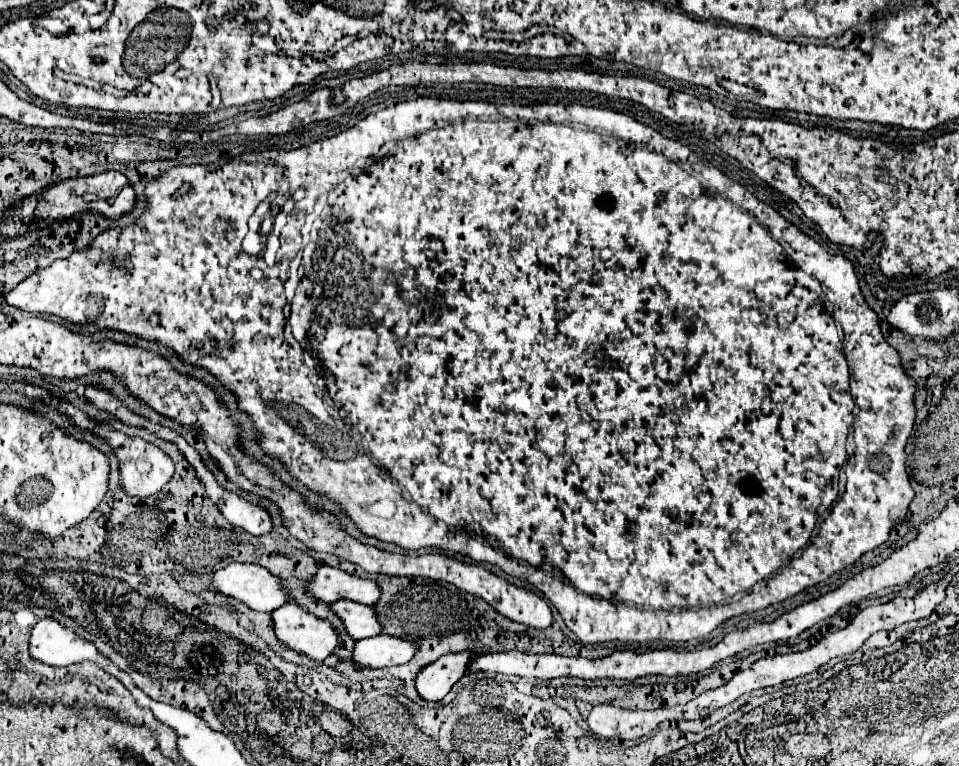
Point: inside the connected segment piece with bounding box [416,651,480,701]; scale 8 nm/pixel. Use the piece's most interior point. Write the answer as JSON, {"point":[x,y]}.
{"point":[434,681]}

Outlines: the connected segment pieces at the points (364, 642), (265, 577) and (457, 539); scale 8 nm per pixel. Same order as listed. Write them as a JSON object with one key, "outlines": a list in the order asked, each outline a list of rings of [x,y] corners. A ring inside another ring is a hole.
{"outlines":[[[[376,635],[360,639],[354,645],[354,663],[364,667],[390,667],[404,665],[416,655],[416,643],[408,639],[396,639],[394,635]]],[[[230,563],[214,573],[212,583],[220,593],[242,601],[256,611],[272,613],[276,607],[290,601],[290,591],[286,591],[284,581],[266,567],[254,563]]],[[[442,99],[406,101],[406,103],[398,103],[394,107],[382,109],[378,113],[374,113],[374,115],[368,115],[366,119],[356,123],[352,129],[342,131],[340,135],[322,139],[318,143],[312,143],[312,145],[306,145],[306,147],[300,147],[300,149],[292,149],[292,151],[270,149],[270,151],[262,151],[262,153],[244,153],[244,155],[229,159],[218,169],[210,169],[208,165],[180,165],[180,167],[174,167],[174,169],[170,169],[170,171],[166,171],[166,173],[162,173],[162,175],[158,175],[158,177],[154,177],[154,179],[150,179],[146,183],[146,211],[142,213],[140,219],[136,219],[128,227],[106,229],[84,251],[76,251],[68,259],[58,259],[46,269],[38,269],[36,273],[26,277],[16,289],[12,289],[6,295],[6,301],[8,301],[8,305],[20,307],[24,311],[48,313],[48,315],[58,315],[58,317],[74,321],[74,323],[84,323],[84,329],[88,333],[94,333],[94,331],[106,329],[106,327],[118,329],[118,331],[126,331],[126,333],[136,333],[140,337],[146,337],[146,339],[152,339],[152,341],[160,341],[160,343],[172,347],[182,357],[184,363],[188,361],[192,365],[202,365],[202,367],[210,369],[212,375],[216,375],[238,397],[240,409],[246,411],[252,417],[252,421],[256,423],[258,431],[262,433],[260,447],[266,453],[282,459],[284,465],[294,473],[294,477],[298,477],[312,491],[320,491],[326,497],[336,499],[352,519],[360,519],[356,523],[366,535],[378,537],[380,541],[396,543],[396,545],[400,545],[404,549],[410,549],[410,551],[418,551],[422,547],[440,547],[440,549],[446,549],[446,551],[464,553],[464,555],[468,555],[468,557],[472,557],[476,561],[494,563],[494,565],[502,567],[512,577],[526,579],[530,585],[534,585],[558,609],[558,613],[562,615],[566,627],[572,633],[576,633],[576,637],[584,645],[616,641],[616,639],[618,641],[630,641],[630,643],[642,643],[642,641],[676,641],[676,643],[684,643],[684,641],[690,641],[690,639],[704,639],[718,625],[722,625],[726,619],[730,619],[734,615],[742,615],[742,613],[760,611],[760,609],[766,609],[768,605],[774,605],[774,603],[782,603],[784,599],[788,599],[792,595],[798,595],[800,591],[804,591],[804,589],[808,589],[808,587],[812,587],[812,585],[816,585],[820,581],[826,581],[832,573],[842,571],[844,567],[856,563],[866,551],[872,551],[878,545],[886,543],[890,531],[894,529],[894,525],[898,525],[906,517],[908,505],[914,499],[914,491],[910,487],[910,477],[906,473],[904,447],[906,447],[908,437],[912,435],[912,427],[914,427],[914,421],[916,421],[916,407],[914,407],[916,381],[912,377],[908,377],[906,371],[902,369],[898,351],[892,345],[886,343],[886,339],[884,339],[884,335],[880,331],[878,315],[869,307],[864,295],[862,295],[862,291],[860,291],[854,265],[842,255],[830,255],[828,251],[824,251],[812,237],[804,235],[796,225],[786,221],[778,211],[774,211],[770,205],[758,201],[754,195],[750,195],[746,191],[734,191],[732,189],[732,181],[726,179],[722,175],[722,171],[713,165],[702,165],[698,161],[692,161],[692,151],[690,153],[688,151],[690,151],[688,147],[680,145],[678,141],[662,137],[658,131],[650,129],[648,125],[634,121],[628,115],[622,115],[622,113],[616,113],[616,111],[608,111],[608,109],[584,107],[584,105],[578,105],[577,103],[569,105],[536,103],[536,105],[518,107],[518,105],[492,105],[492,103],[482,103],[482,101],[466,101],[466,103],[442,101]],[[706,169],[709,171],[709,183],[704,181]],[[264,199],[271,203],[271,209],[274,209],[277,205],[277,214],[286,222],[280,237],[281,245],[276,262],[278,265],[273,267],[265,266],[265,262],[258,261],[258,257],[252,259],[244,253],[241,246],[244,235],[248,233],[248,225],[246,223],[248,223],[250,215],[254,215],[256,207]],[[748,213],[752,213],[770,231],[770,235]],[[780,245],[786,251],[786,255],[780,249]],[[303,248],[302,265],[298,269],[300,283],[298,283],[296,295],[294,295],[294,299],[290,303],[290,317],[288,317],[290,335],[294,339],[290,343],[296,347],[294,349],[284,339],[286,317],[284,317],[282,309],[287,304],[287,300],[283,284],[278,282],[277,279],[289,278],[289,260],[296,257],[300,249],[302,254]],[[253,267],[260,268],[263,271],[264,279],[252,279],[250,270]],[[142,311],[180,311],[180,329],[162,329],[164,321],[160,321],[160,313],[158,313],[158,317],[154,315],[154,319],[148,321]],[[846,437],[847,440],[850,437],[853,438],[854,443],[856,443],[856,453],[850,459],[850,463],[845,465],[846,489],[844,489],[841,498],[840,491],[838,492],[838,489],[840,489],[838,487],[838,479],[840,479],[840,467],[846,461]],[[350,447],[358,447],[358,449],[356,451],[352,449],[352,455],[350,455]],[[448,525],[456,525],[456,527],[462,527],[462,529],[466,527],[466,531],[472,533],[472,535],[468,535],[466,531],[456,531],[456,527],[448,527]],[[614,611],[620,613],[620,623],[612,621],[610,615],[616,615]]]]}

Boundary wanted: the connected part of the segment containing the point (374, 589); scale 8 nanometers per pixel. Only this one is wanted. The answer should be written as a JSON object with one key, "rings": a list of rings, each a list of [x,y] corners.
{"rings":[[[322,565],[318,569],[308,589],[318,601],[326,601],[326,603],[334,603],[338,599],[352,599],[364,605],[372,605],[382,595],[380,585],[376,581],[356,577],[348,571],[330,565]]]}

